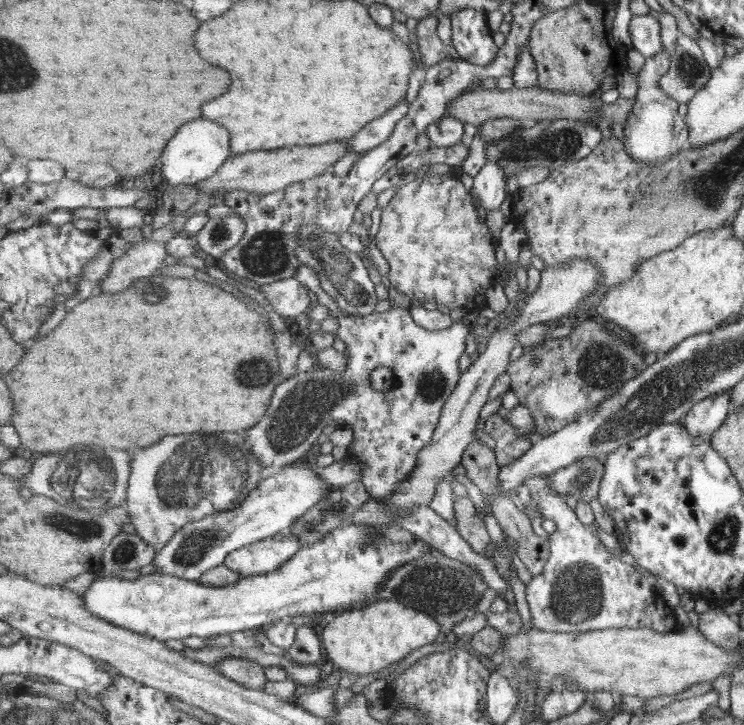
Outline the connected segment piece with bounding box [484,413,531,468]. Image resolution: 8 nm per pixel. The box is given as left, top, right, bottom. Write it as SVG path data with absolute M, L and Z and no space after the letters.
M495 413L486 420L485 432L496 442L496 458L501 468L516 462L531 448L531 442L525 438L513 424L508 424L503 416Z

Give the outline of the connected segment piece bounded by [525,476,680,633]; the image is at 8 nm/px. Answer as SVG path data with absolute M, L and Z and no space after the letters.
M535 476L525 484L530 491L532 500L538 503L540 512L546 518L556 522L555 531L549 536L551 557L545 571L535 576L526 584L526 602L529 604L533 626L547 632L581 633L591 630L605 630L608 628L643 627L657 632L671 633L680 628L675 613L664 605L660 590L653 581L637 572L633 566L623 564L611 555L607 546L593 534L571 510L564 500L548 488L549 476Z

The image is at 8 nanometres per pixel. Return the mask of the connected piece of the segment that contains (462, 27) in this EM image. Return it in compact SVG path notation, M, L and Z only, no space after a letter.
M469 8L451 17L453 55L477 66L489 66L500 48L493 42L492 31L484 11Z

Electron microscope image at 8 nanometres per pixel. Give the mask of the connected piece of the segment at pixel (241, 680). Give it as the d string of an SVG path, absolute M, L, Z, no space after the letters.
M227 655L216 662L215 667L231 680L250 689L264 690L268 678L265 668L255 661Z

